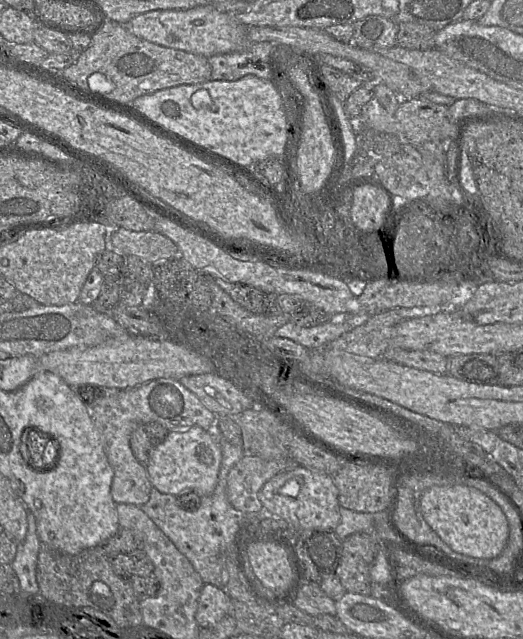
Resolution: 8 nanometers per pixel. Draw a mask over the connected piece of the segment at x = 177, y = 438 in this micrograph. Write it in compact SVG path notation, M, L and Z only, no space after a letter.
M199 426L185 427L185 431L169 431L166 438L154 445L146 471L152 487L163 494L178 495L184 490L192 490L201 497L211 495L217 485L222 461L222 451L218 439Z

